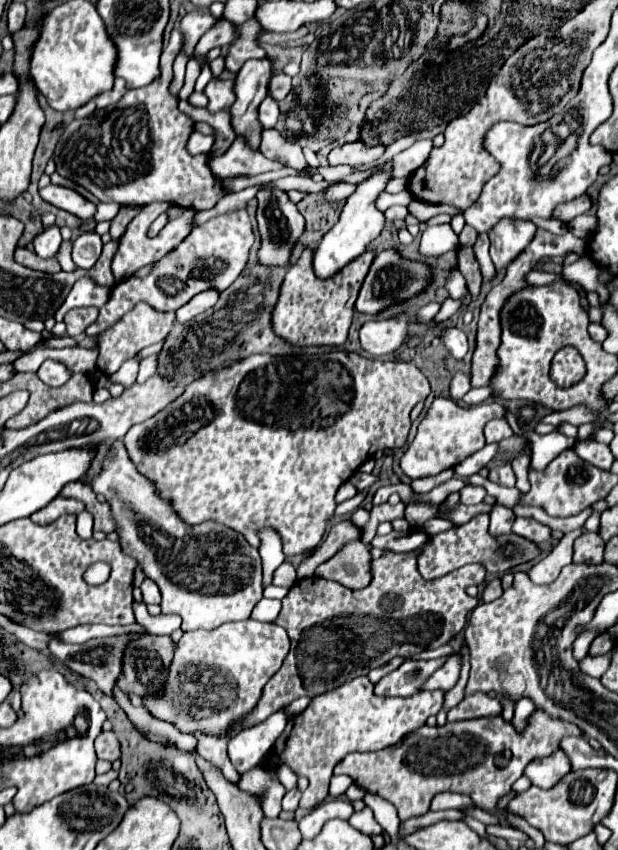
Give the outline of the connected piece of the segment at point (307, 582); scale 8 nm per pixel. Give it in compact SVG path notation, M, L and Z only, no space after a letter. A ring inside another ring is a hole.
M430 539L422 547L408 553L384 549L382 557L370 563L370 585L358 591L318 575L296 581L282 599L282 611L276 619L276 623L286 629L292 641L290 653L286 655L282 667L266 683L258 705L242 719L234 721L226 735L218 737L200 735L200 731L194 733L198 745L192 753L206 759L208 763L214 763L214 767L218 767L226 779L236 783L240 775L234 771L226 755L226 747L238 731L258 725L274 711L280 711L298 697L322 695L354 677L368 675L372 667L382 667L394 657L406 659L418 655L418 651L438 649L454 635L458 635L466 625L468 613L480 601L478 597L470 597L466 589L470 585L484 583L486 567L482 567L482 563L470 563L440 579L426 581L422 575L418 575L416 563L418 555L428 543Z

